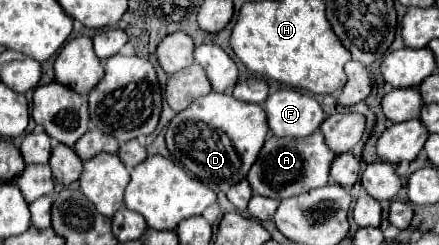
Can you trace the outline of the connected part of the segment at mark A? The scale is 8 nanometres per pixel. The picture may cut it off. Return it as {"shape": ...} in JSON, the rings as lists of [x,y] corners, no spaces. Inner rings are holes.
{"shape":[[[320,131],[308,135],[306,139],[278,139],[276,135],[268,135],[256,163],[248,171],[248,183],[256,195],[264,195],[270,199],[284,199],[306,193],[316,187],[324,187],[328,183],[328,171],[334,153],[326,147]]]}

